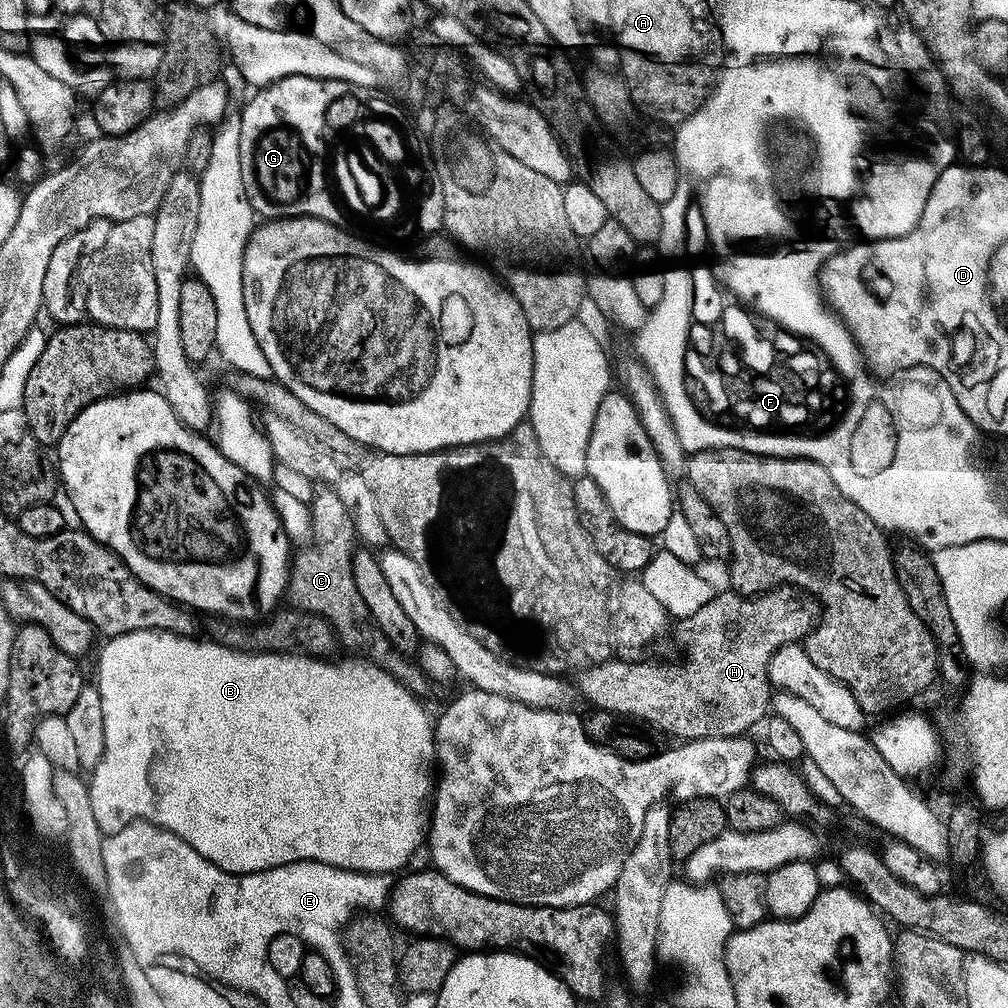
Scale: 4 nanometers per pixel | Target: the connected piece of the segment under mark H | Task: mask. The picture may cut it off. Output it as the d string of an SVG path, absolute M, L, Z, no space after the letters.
M780 585L777 588L767 589L766 591L759 593L756 597L743 597L739 592L726 588L726 591L717 591L709 600L708 604L704 604L700 610L690 615L690 617L684 617L677 621L678 625L674 630L675 638L684 646L686 646L690 656L686 663L682 664L668 664L666 666L658 666L656 664L631 664L628 658L618 658L622 660L616 660L616 658L609 658L602 661L600 664L595 664L589 667L587 670L579 673L580 682L578 681L579 695L584 700L588 699L594 706L599 706L605 712L611 712L617 717L623 718L623 716L632 716L640 720L644 720L658 729L676 736L678 740L689 741L696 739L711 739L713 737L735 737L745 735L752 726L760 723L767 717L771 707L772 687L771 680L768 676L770 658L782 648L784 645L799 643L810 633L815 627L817 620L822 609L819 605L819 601L815 596L809 594L804 589L800 589L795 585Z

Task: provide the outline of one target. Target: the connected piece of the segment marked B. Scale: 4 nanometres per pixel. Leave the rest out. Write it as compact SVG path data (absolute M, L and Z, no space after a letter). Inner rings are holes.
M142 630L141 632L127 632L121 636L113 636L107 641L108 644L100 652L100 665L96 668L95 687L100 689L102 698L102 718L106 726L107 745L110 745L110 751L105 750L102 758L91 769L91 783L104 788L108 784L109 790L114 793L114 804L120 810L121 825L130 823L131 820L143 818L150 820L161 828L170 830L178 838L182 838L194 850L210 862L214 862L222 870L233 872L235 876L241 876L247 872L261 872L270 870L278 866L286 866L294 862L303 860L313 860L329 864L335 868L345 868L347 872L367 872L369 874L393 874L399 873L404 863L415 854L425 843L426 837L430 831L430 801L434 796L434 765L436 764L436 730L434 727L434 716L424 709L424 704L411 692L409 685L405 681L391 677L390 674L382 670L382 667L375 664L374 661L365 658L363 655L352 656L349 660L340 660L335 664L332 658L321 658L318 655L305 654L300 650L287 652L241 652L238 649L230 649L224 645L213 642L208 638L196 640L192 636L175 636L172 632L155 632L154 630ZM240 812L240 832L236 832L236 815Z

